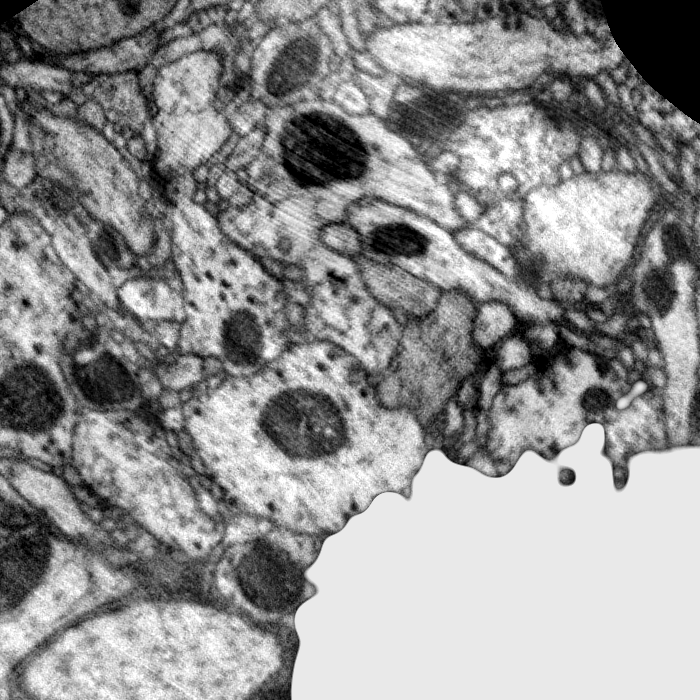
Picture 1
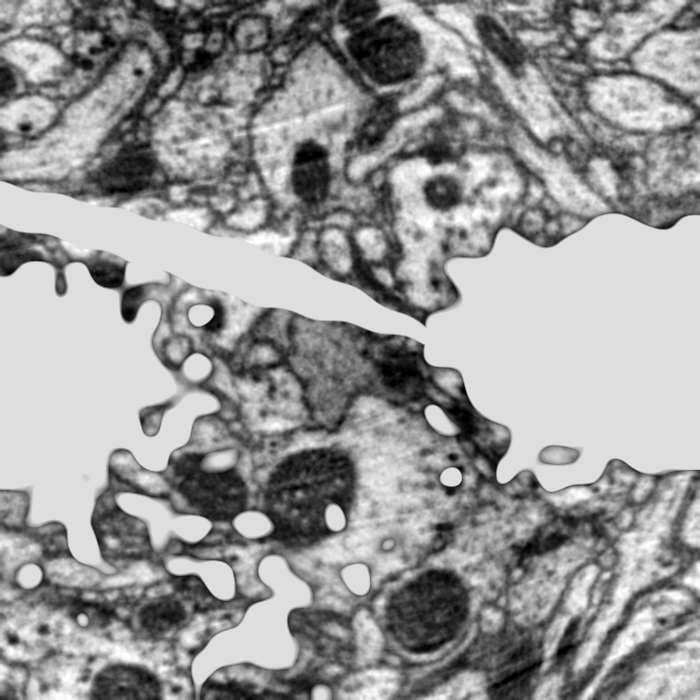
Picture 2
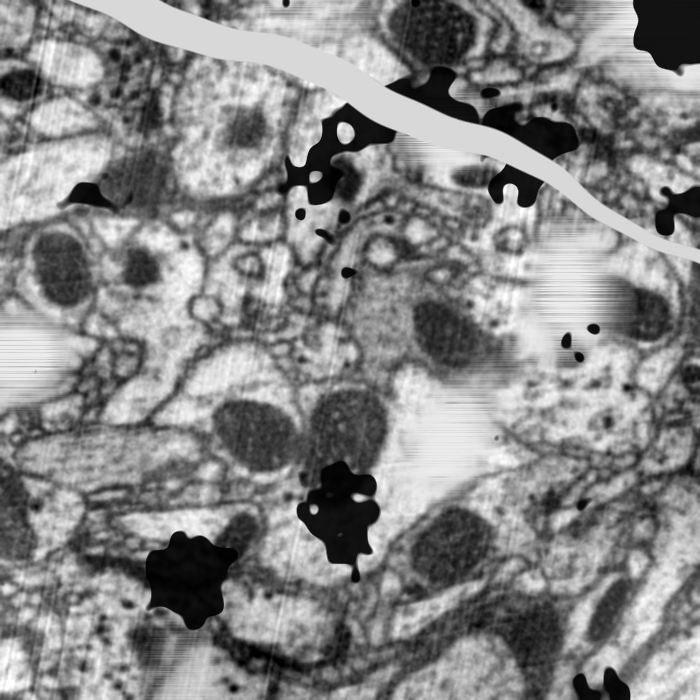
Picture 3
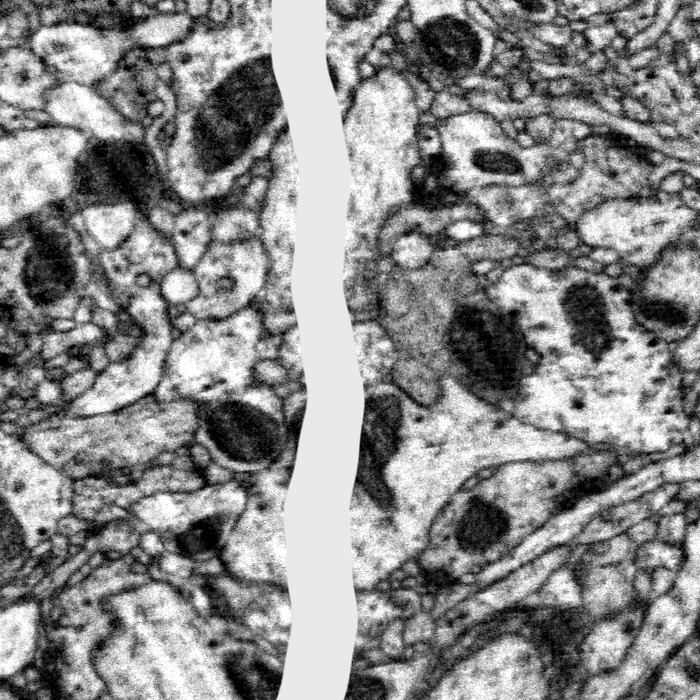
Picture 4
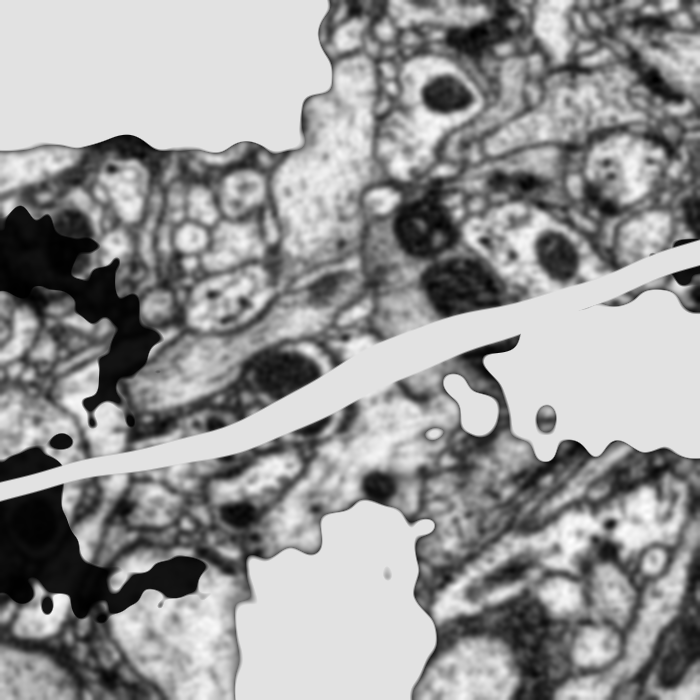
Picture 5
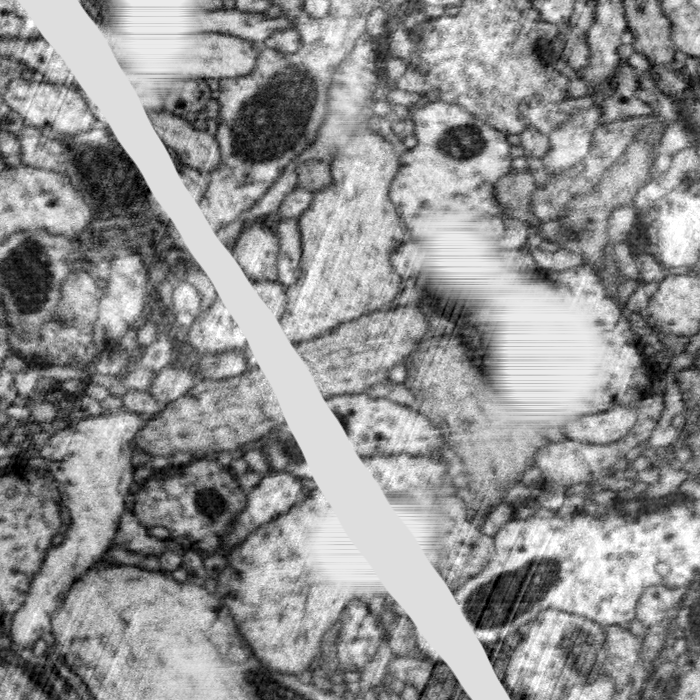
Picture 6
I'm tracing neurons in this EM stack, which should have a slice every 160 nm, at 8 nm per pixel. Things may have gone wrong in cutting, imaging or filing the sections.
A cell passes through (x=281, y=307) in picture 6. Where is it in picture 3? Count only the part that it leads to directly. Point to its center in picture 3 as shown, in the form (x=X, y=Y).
(x=234, y=290)

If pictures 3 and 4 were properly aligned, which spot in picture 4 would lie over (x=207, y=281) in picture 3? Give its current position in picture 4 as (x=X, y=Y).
(x=190, y=263)

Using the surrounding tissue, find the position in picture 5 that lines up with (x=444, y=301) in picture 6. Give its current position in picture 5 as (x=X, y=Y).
(x=419, y=248)

